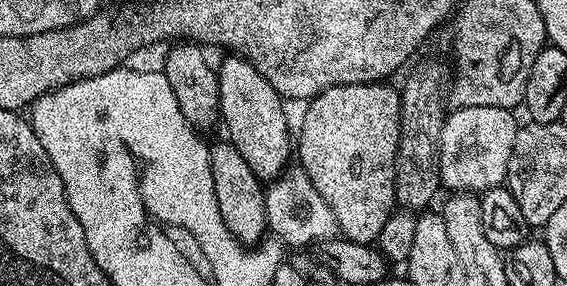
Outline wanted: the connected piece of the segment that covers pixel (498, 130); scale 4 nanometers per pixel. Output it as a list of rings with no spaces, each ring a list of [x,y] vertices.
[[[455,107],[441,127],[439,179],[444,190],[482,195],[508,180],[509,159],[517,132],[516,114],[501,107]]]

